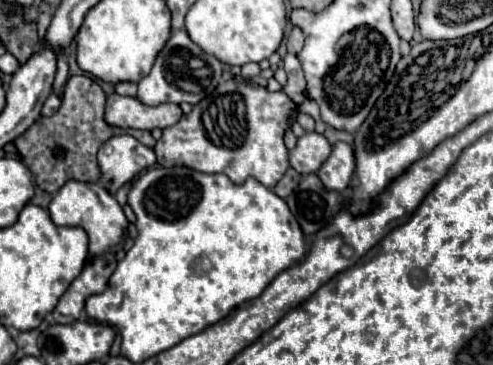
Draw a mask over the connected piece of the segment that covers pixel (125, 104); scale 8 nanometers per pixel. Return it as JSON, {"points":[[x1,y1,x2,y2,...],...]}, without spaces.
{"points":[[111,94,105,106,105,122,119,128,167,128,181,118,181,108,177,104,145,106,137,98]]}

